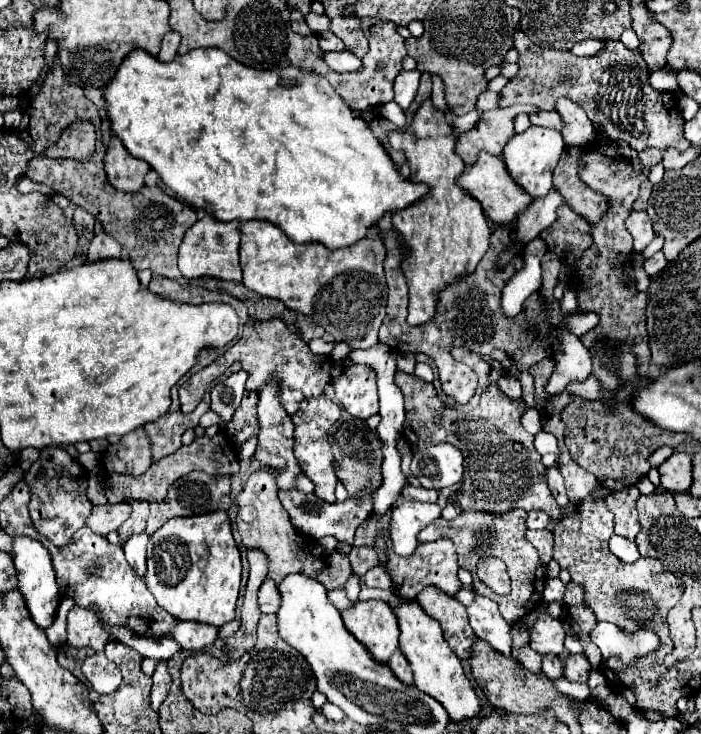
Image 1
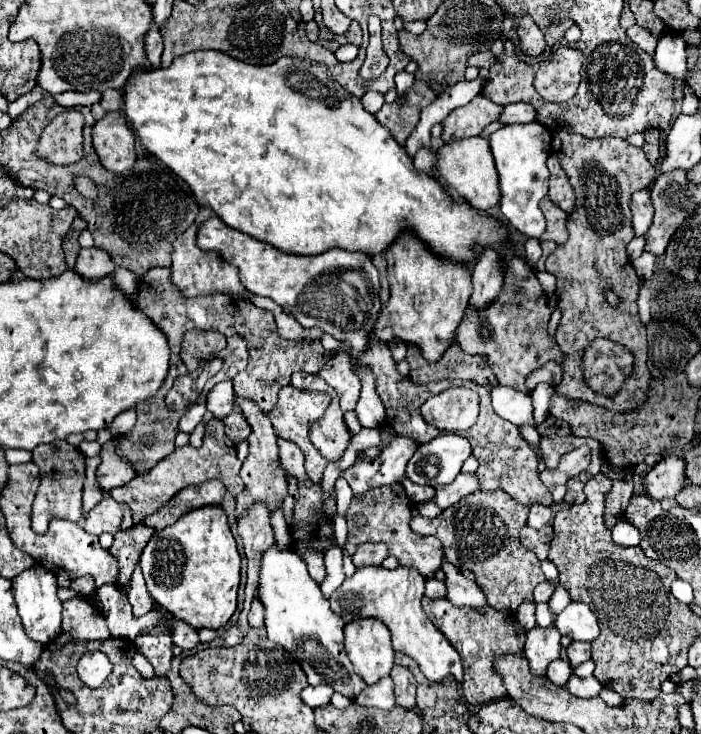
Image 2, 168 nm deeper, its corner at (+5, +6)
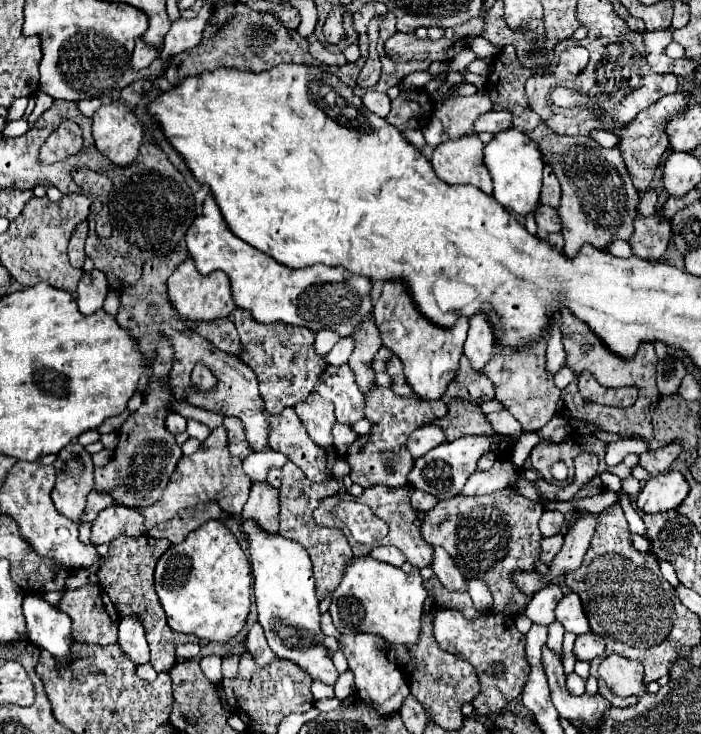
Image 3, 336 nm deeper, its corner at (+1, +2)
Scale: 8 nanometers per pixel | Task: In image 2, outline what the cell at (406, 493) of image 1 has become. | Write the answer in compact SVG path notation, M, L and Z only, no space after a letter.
M404 478L402 482L404 490L406 490L406 496L414 502L414 504L420 504L420 502L426 502L434 496L434 488L432 486L418 486L414 482L410 482L408 478Z

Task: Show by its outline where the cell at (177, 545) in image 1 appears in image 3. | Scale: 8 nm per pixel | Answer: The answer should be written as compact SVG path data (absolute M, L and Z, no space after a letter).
M206 522L206 526L188 534L182 544L172 546L158 560L154 578L172 630L198 636L206 642L224 644L244 628L252 592L250 562L246 562L246 554L224 522Z

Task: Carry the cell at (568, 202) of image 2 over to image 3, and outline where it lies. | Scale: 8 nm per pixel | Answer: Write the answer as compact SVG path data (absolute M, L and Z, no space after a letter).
M544 166L544 186L542 186L542 194L540 194L540 202L546 206L556 208L560 202L560 182L554 176L550 166Z

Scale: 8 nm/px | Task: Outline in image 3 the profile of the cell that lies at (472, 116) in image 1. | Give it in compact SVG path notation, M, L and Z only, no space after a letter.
M432 116L428 120L428 124L424 126L424 140L430 148L436 148L440 142L442 142L442 122L438 122L436 116Z

